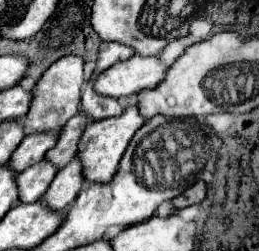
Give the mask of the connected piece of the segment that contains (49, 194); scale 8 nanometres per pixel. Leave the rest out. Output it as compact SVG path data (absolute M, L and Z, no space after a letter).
M72 159L64 169L60 169L46 189L46 193L40 197L40 203L54 211L64 211L68 205L74 203L80 189L84 187L82 177L82 165L78 159Z

